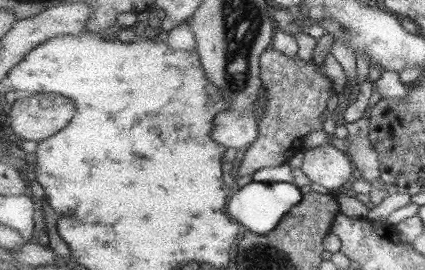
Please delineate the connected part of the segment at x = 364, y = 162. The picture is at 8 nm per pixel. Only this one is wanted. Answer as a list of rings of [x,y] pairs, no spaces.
[[[374,83],[371,86],[371,96],[368,99],[367,110],[364,111],[368,113],[363,114],[354,123],[348,123],[344,119],[341,123],[348,133],[346,136],[348,138],[346,143],[349,146],[348,155],[354,163],[356,174],[366,182],[374,181],[379,176],[377,151],[370,146],[367,139],[369,109],[380,100]]]

